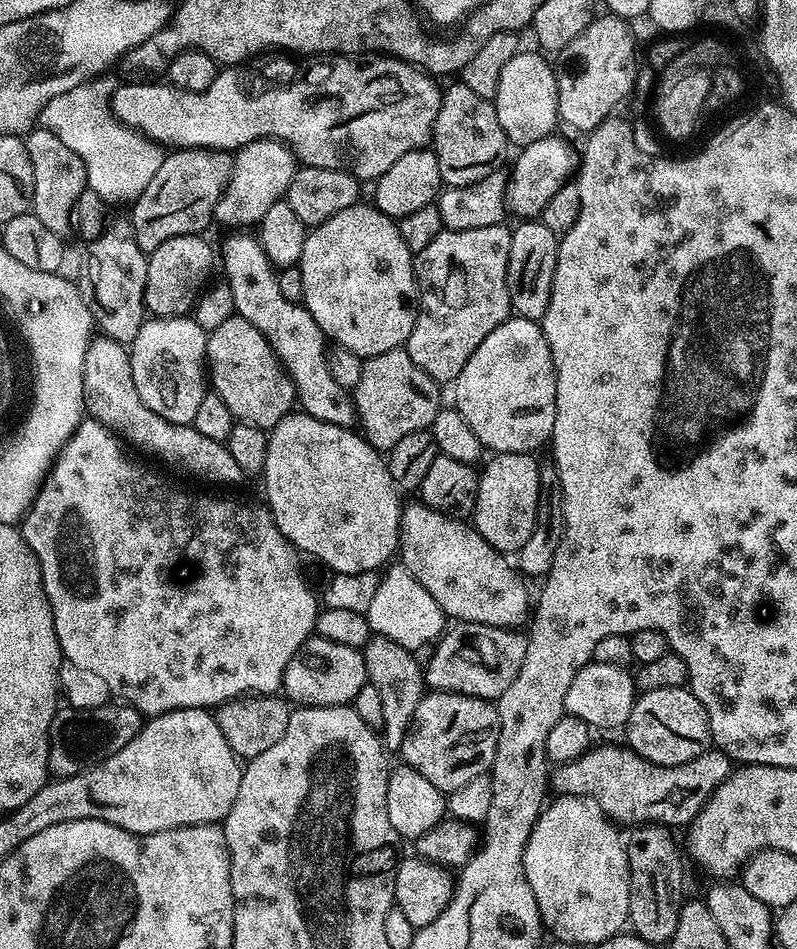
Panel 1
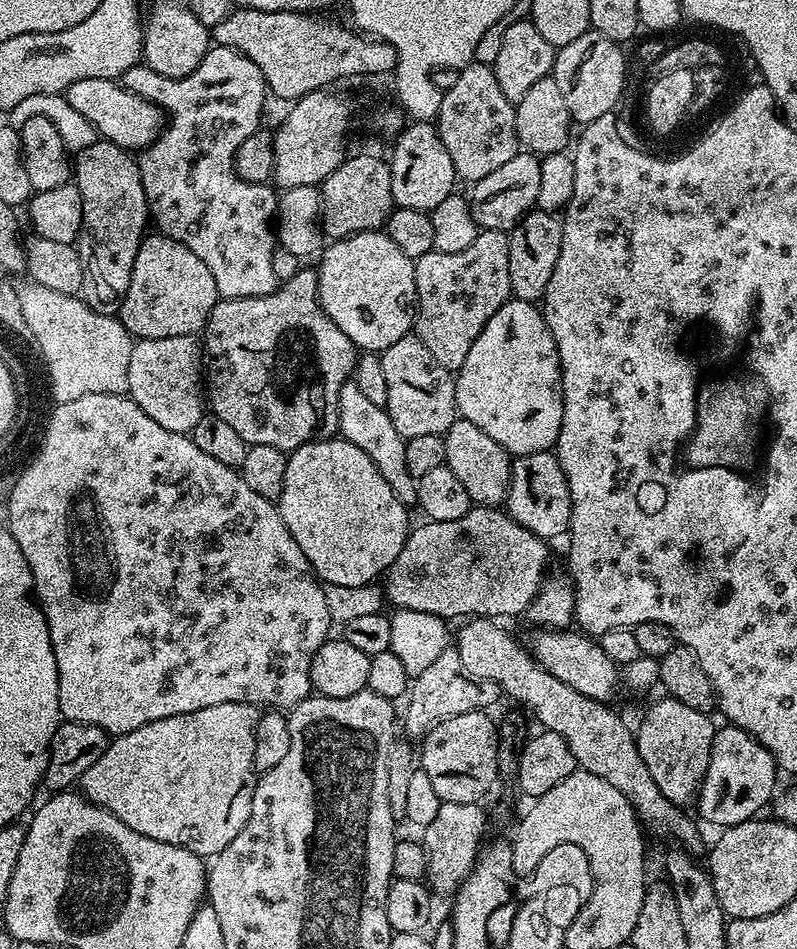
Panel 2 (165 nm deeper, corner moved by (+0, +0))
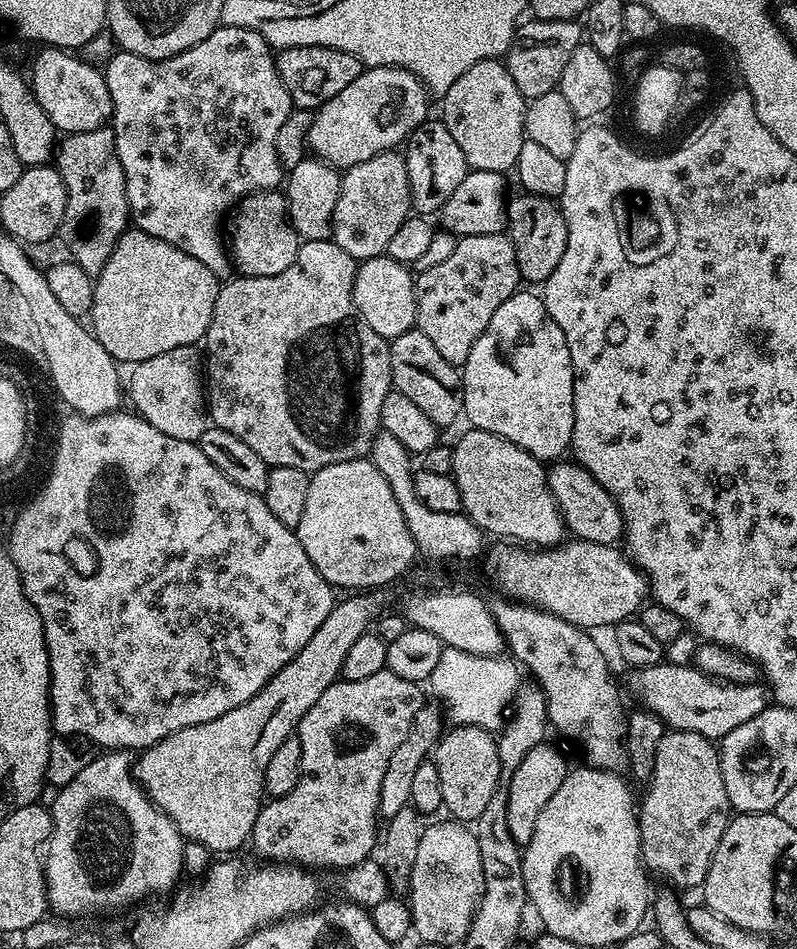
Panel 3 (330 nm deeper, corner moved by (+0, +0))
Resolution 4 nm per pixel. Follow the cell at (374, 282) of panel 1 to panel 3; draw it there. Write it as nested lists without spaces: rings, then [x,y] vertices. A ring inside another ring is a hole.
[[[386,254],[359,261],[354,295],[356,311],[366,326],[374,330],[374,334],[390,342],[396,336],[413,331],[416,322],[416,281],[409,265],[399,264]]]

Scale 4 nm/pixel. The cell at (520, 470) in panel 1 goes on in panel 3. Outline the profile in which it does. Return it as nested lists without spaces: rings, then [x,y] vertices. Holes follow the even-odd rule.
[[[556,462],[548,468],[548,485],[564,519],[564,527],[577,540],[615,545],[624,534],[624,519],[612,495],[581,464]]]

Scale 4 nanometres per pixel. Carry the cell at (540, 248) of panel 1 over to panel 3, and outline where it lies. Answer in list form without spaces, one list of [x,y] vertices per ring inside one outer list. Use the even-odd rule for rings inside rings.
[[[520,194],[520,197],[509,201],[506,211],[510,221],[508,235],[516,247],[521,279],[525,283],[543,284],[565,253],[568,224],[559,205],[551,197]]]

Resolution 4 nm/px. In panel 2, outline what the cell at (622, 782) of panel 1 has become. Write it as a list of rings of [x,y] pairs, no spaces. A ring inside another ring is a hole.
[[[720,726],[712,743],[708,772],[700,783],[700,791],[694,801],[700,807],[701,821],[709,820],[723,830],[759,817],[764,807],[773,803],[777,795],[776,772],[778,765],[770,750],[762,746],[746,730],[735,726]]]

